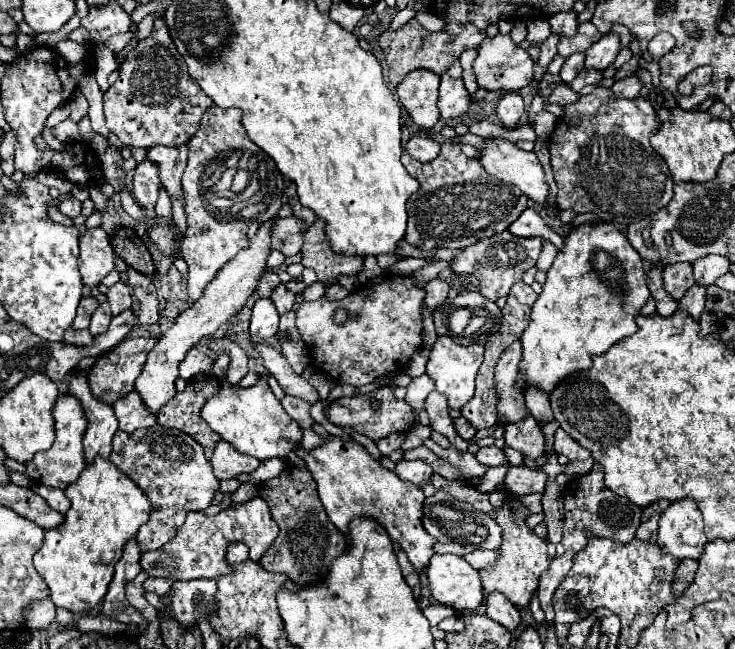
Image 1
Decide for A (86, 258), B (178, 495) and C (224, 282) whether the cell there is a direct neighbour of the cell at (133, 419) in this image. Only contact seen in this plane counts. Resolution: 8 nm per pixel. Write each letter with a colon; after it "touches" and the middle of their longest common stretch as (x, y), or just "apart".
A: apart
B: touches (135, 429)
C: touches (144, 402)

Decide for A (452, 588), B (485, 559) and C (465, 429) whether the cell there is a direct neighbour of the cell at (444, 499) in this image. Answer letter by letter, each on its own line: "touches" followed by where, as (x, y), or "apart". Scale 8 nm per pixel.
A: touches (450, 553)
B: touches (480, 549)
C: apart

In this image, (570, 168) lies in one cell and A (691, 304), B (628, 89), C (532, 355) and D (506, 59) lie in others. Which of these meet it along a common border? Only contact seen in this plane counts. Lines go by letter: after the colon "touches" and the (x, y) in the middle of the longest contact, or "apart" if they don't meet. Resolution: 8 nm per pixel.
A: apart
B: touches (622, 96)
C: touches (608, 222)
D: apart

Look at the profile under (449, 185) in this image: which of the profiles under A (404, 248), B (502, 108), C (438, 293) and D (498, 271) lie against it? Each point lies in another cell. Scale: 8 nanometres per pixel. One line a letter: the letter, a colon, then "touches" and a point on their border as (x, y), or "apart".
A: touches (419, 248)
B: apart
C: apart
D: touches (484, 238)

